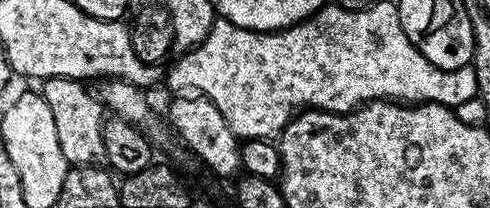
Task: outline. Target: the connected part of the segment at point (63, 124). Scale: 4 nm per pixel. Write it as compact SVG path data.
M48 77L42 82L41 96L49 103L49 111L53 111L53 124L57 126L57 139L61 139L61 155L65 155L68 166L98 165L102 166L107 160L105 143L101 139L101 131L105 120L105 106L94 92L86 88L84 82L74 81L68 77Z

